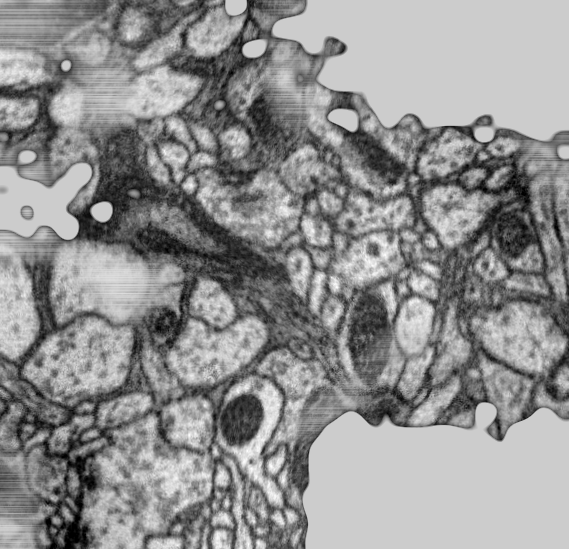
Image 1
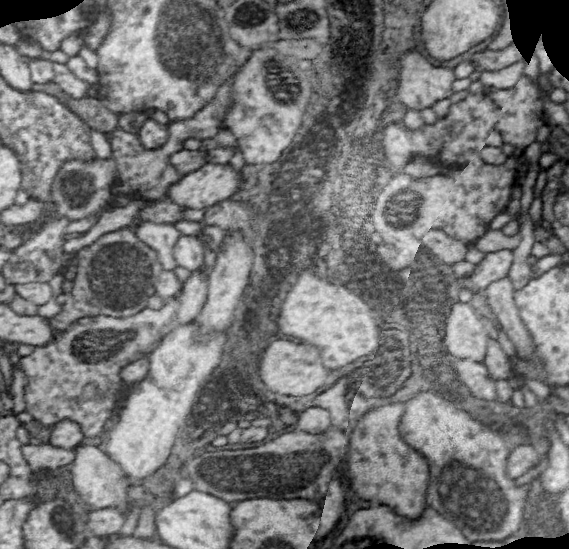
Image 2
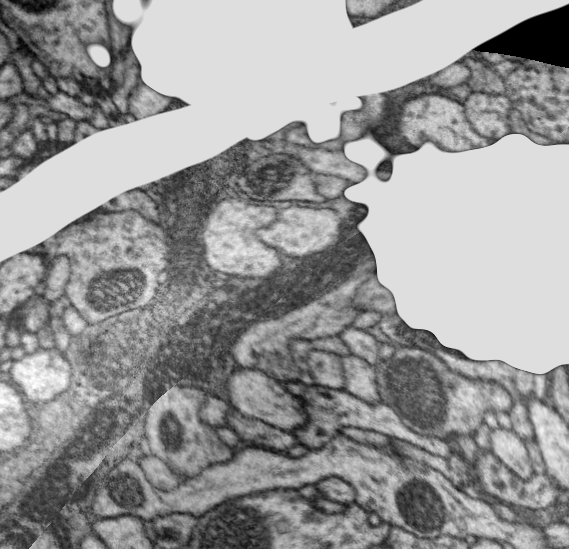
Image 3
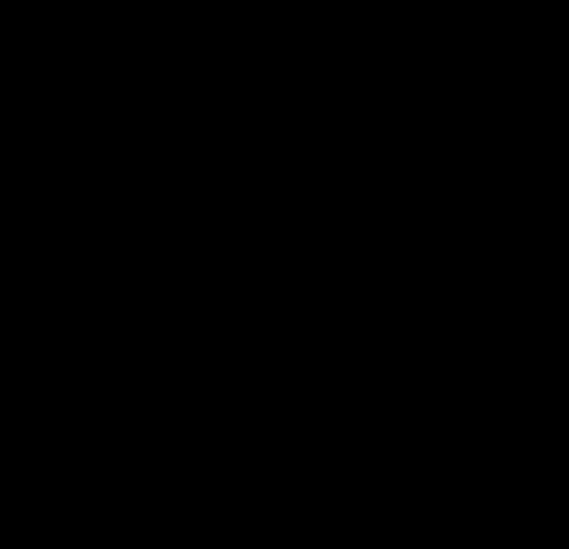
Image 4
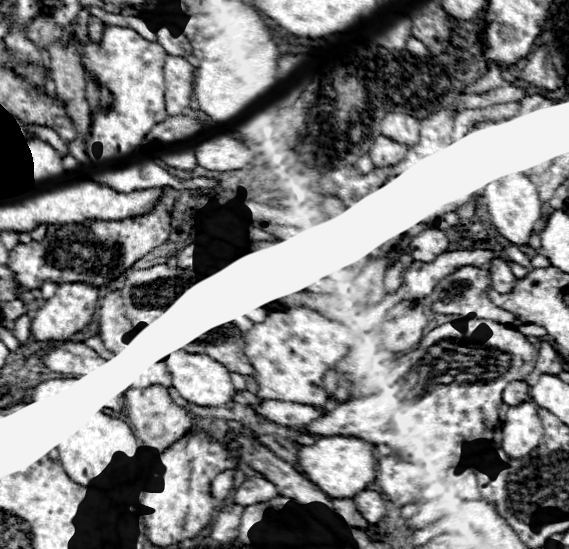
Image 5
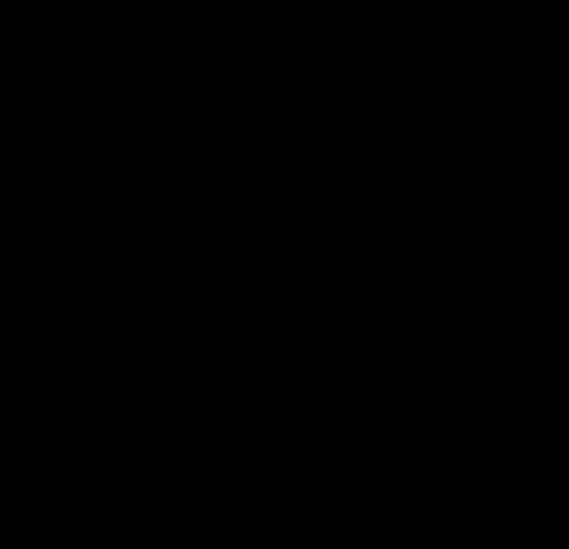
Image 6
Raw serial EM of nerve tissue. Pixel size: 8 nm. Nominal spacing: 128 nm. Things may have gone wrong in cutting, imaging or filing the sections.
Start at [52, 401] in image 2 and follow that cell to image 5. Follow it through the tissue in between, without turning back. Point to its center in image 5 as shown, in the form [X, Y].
[463, 292]

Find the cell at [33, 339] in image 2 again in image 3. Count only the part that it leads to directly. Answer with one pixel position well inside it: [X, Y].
[560, 455]

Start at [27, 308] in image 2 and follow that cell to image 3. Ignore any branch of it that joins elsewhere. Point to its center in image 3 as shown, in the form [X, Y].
[519, 422]

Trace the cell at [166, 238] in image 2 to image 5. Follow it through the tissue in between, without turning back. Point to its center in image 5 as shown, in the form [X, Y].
[286, 354]

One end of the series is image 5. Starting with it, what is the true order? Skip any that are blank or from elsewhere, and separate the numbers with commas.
5, 1, 3, 2

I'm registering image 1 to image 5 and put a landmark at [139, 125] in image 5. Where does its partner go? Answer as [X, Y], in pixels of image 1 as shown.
[168, 435]

